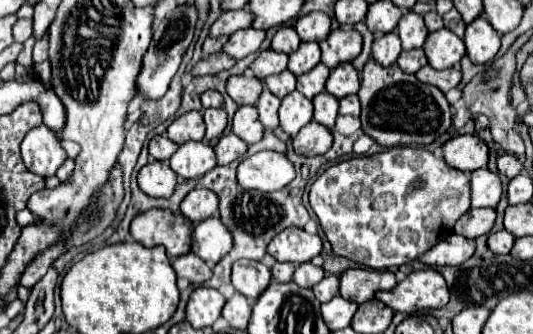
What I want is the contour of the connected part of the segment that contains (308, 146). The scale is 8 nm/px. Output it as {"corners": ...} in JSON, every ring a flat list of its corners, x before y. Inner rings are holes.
{"corners":[[316,122,304,126,298,136,292,140,294,152,300,156,318,156,332,146,332,132]]}

